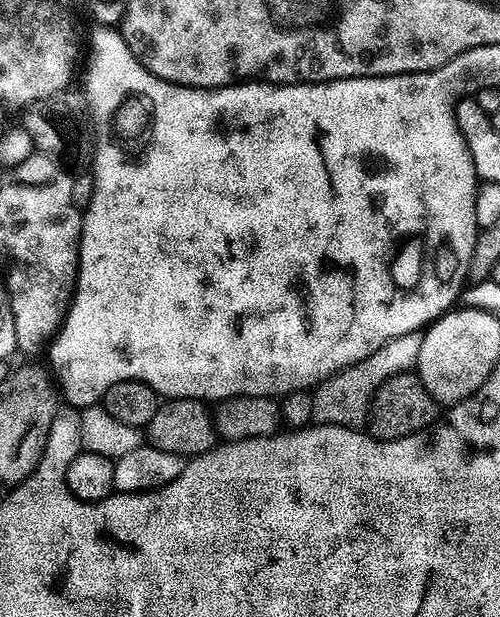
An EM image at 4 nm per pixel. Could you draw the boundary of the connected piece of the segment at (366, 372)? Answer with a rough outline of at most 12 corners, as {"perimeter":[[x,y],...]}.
{"perimeter":[[421,331],[321,382],[313,421],[364,426],[393,376],[416,370]]}

